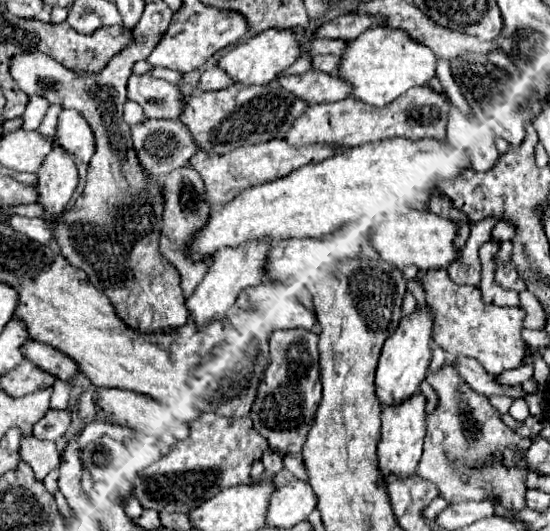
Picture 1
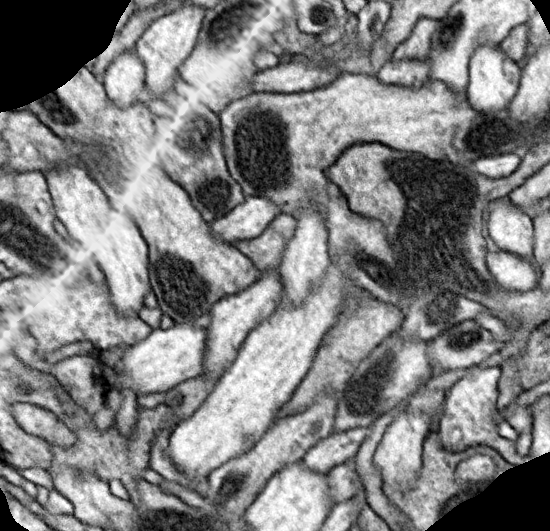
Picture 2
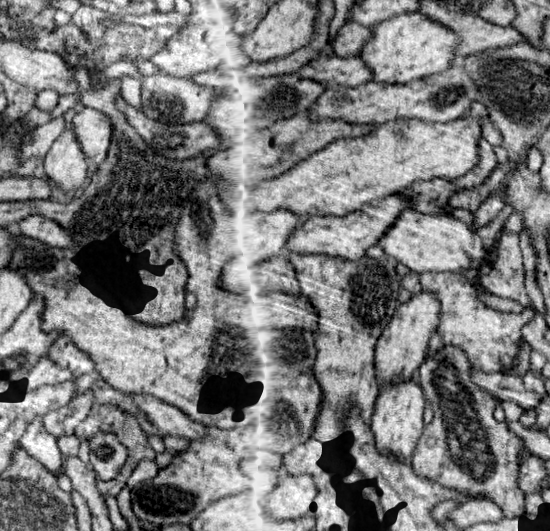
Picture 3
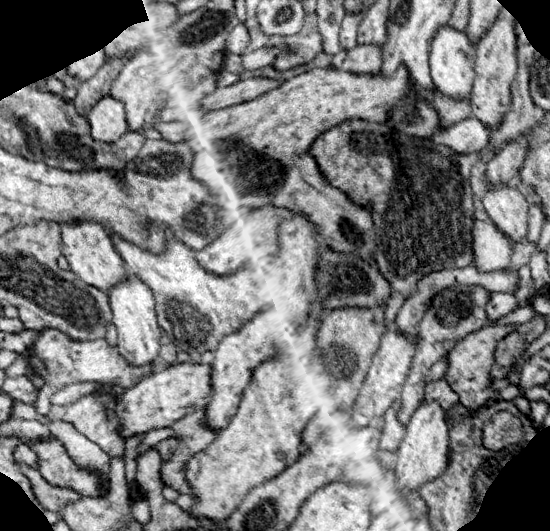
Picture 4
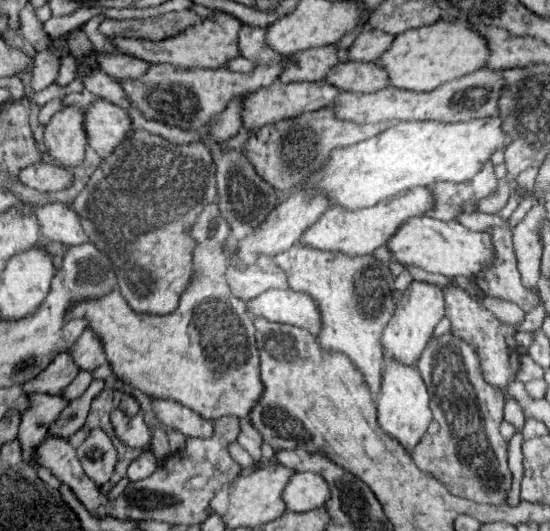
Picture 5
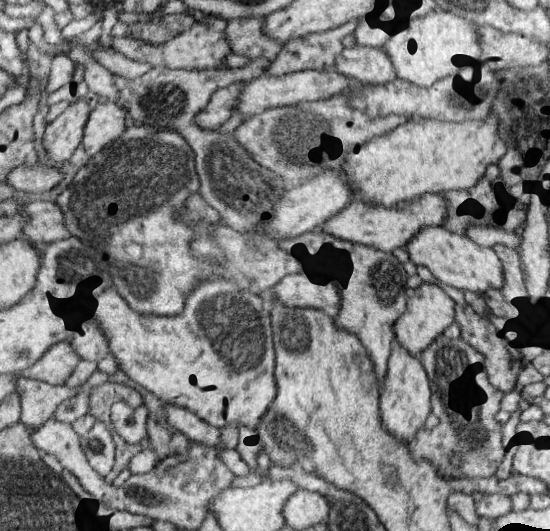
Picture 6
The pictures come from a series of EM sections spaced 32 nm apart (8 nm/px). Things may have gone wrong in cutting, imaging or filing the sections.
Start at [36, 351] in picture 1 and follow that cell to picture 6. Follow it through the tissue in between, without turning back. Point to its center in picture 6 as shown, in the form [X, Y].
[88, 344]

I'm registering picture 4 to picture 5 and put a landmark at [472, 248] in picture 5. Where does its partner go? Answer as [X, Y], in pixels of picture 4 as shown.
[132, 420]

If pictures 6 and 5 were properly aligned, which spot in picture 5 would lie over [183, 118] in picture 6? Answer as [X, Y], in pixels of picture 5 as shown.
[201, 125]

